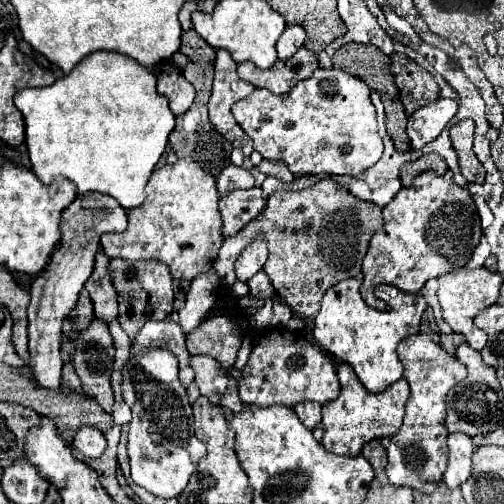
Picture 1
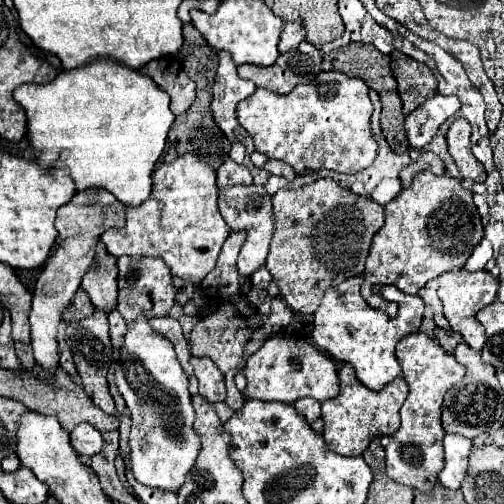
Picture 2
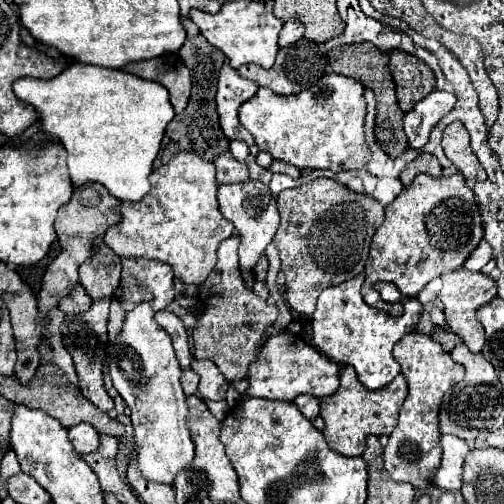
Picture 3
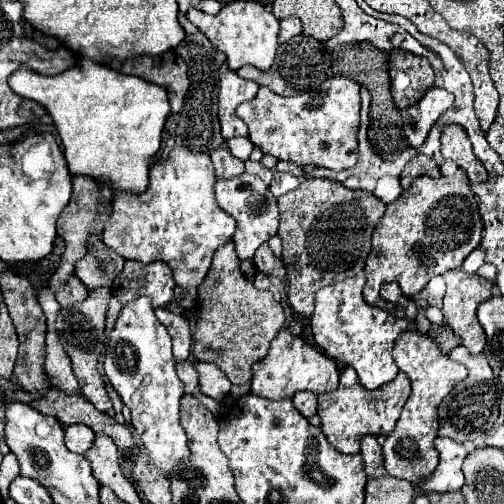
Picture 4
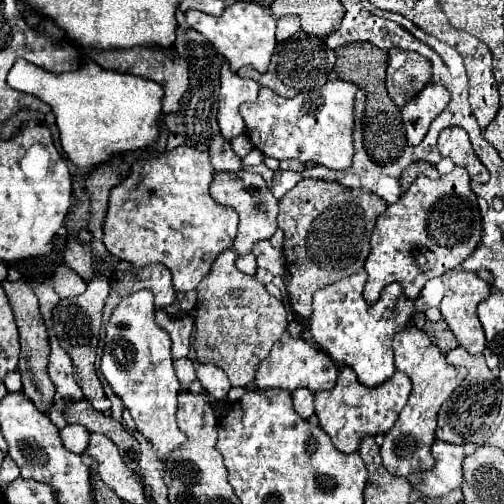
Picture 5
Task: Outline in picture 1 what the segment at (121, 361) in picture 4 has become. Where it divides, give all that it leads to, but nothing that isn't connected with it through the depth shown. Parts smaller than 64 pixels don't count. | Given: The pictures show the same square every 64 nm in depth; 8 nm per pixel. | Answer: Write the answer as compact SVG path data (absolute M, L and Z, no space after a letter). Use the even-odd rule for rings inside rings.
M152 348L146 354L134 356L124 368L124 400L132 408L130 436L128 436L128 456L132 466L132 480L158 498L178 498L186 488L190 476L196 472L200 458L206 452L202 440L194 436L194 416L186 396L186 388L178 380L176 358L168 350Z

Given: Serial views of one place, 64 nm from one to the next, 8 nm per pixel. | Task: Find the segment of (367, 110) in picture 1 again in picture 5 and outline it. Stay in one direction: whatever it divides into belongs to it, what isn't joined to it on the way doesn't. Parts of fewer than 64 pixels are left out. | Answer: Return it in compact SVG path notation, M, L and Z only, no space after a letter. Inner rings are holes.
M346 80L326 82L320 90L310 94L298 94L294 98L282 98L270 88L260 88L256 102L240 106L240 114L246 122L246 134L264 156L276 160L294 158L302 164L320 164L330 170L346 170L352 166L354 144L354 96L358 86Z

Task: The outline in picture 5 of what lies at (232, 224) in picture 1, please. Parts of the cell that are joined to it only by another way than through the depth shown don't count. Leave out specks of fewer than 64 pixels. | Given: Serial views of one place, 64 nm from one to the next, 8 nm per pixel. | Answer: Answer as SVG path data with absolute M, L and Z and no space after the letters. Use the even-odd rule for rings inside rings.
M240 170L234 174L228 172L218 172L214 174L212 186L210 186L210 194L212 198L222 204L222 206L230 206L232 210L236 210L236 214L240 216L240 224L238 224L238 234L234 238L234 250L242 256L252 252L254 244L266 238L272 238L272 234L276 232L276 216L278 216L278 200L272 196L270 188L266 186L264 178L260 174L248 172L248 170Z

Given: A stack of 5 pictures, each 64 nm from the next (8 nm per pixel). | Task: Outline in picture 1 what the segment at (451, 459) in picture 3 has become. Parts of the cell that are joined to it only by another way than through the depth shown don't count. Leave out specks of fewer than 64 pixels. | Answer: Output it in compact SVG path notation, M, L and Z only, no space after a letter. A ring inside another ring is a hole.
M454 432L448 436L448 448L450 448L450 462L444 472L444 484L448 488L458 488L472 474L470 458L474 454L474 444L470 436Z

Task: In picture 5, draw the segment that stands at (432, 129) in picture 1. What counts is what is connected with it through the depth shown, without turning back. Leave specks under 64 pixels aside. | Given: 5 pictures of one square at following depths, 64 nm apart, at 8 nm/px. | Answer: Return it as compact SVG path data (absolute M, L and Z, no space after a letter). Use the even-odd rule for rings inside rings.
M428 84L416 98L404 104L402 120L410 146L418 146L426 136L430 122L448 106L450 92L440 84Z

